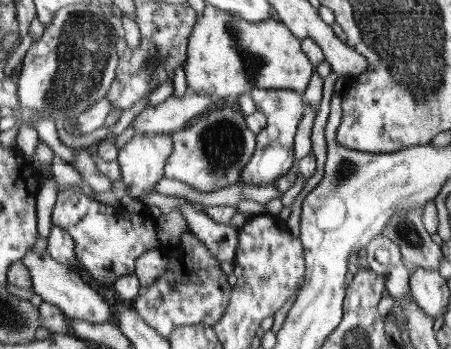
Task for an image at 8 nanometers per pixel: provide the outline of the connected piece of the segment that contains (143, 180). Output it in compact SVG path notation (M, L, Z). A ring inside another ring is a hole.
M137 134L126 142L117 158L125 193L142 201L143 195L154 191L172 153L173 135Z

